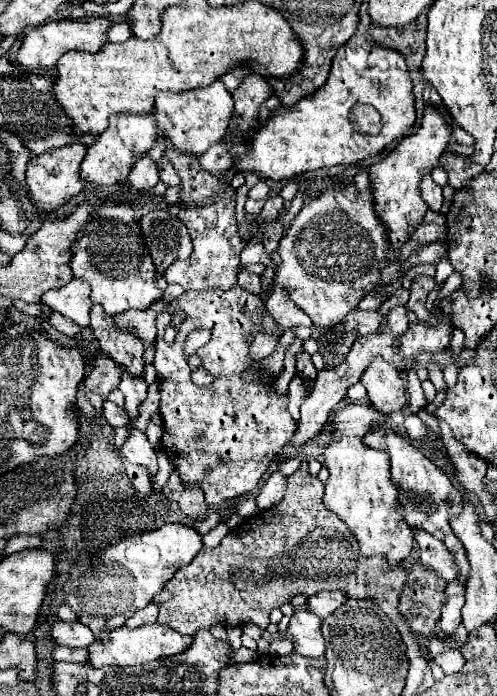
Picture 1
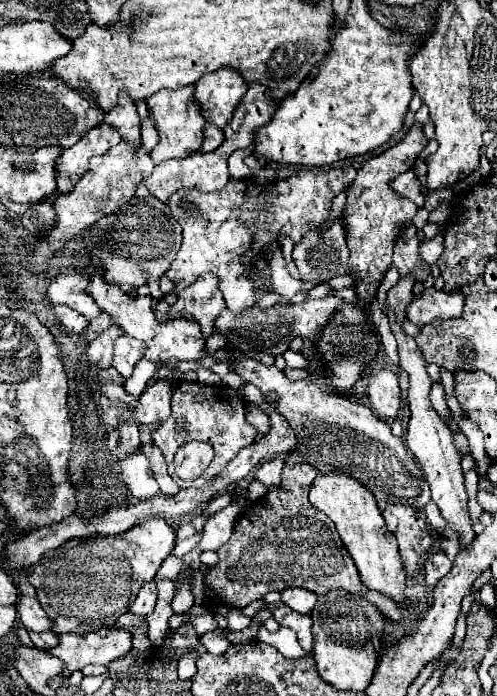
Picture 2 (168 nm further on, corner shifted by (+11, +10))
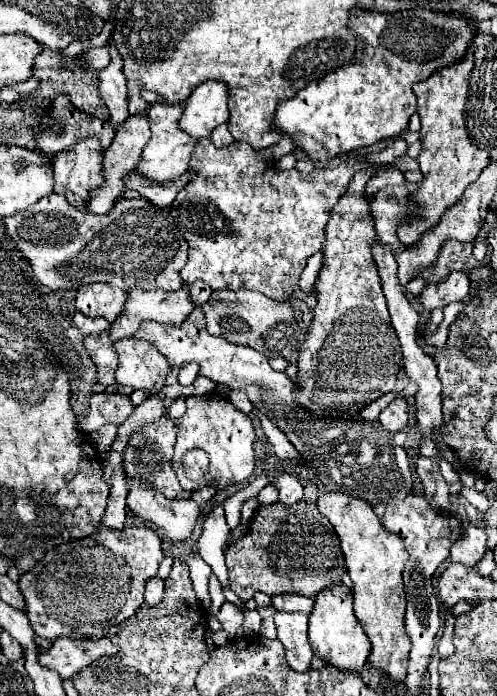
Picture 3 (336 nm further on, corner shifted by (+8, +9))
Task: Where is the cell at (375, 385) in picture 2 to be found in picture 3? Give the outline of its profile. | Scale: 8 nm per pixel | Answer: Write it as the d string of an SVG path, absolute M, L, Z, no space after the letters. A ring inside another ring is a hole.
M399 397L397 401L393 401L387 409L381 411L379 415L379 423L391 431L391 433L397 433L401 431L409 421L409 407L407 407L407 401L403 397Z

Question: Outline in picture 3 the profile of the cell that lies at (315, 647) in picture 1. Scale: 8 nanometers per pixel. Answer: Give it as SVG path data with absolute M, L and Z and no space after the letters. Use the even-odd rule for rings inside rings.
M275 613L277 639L285 647L289 667L295 671L307 671L313 659L313 649L307 637L307 621L309 617L305 613Z

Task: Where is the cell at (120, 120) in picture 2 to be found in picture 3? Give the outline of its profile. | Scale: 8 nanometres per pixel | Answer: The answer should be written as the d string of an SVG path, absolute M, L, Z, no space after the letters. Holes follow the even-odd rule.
M111 43L111 63L99 71L99 95L105 101L109 115L111 115L111 125L119 129L127 117L127 85L125 85L125 75L123 75L123 59L119 51L115 49L115 43Z

